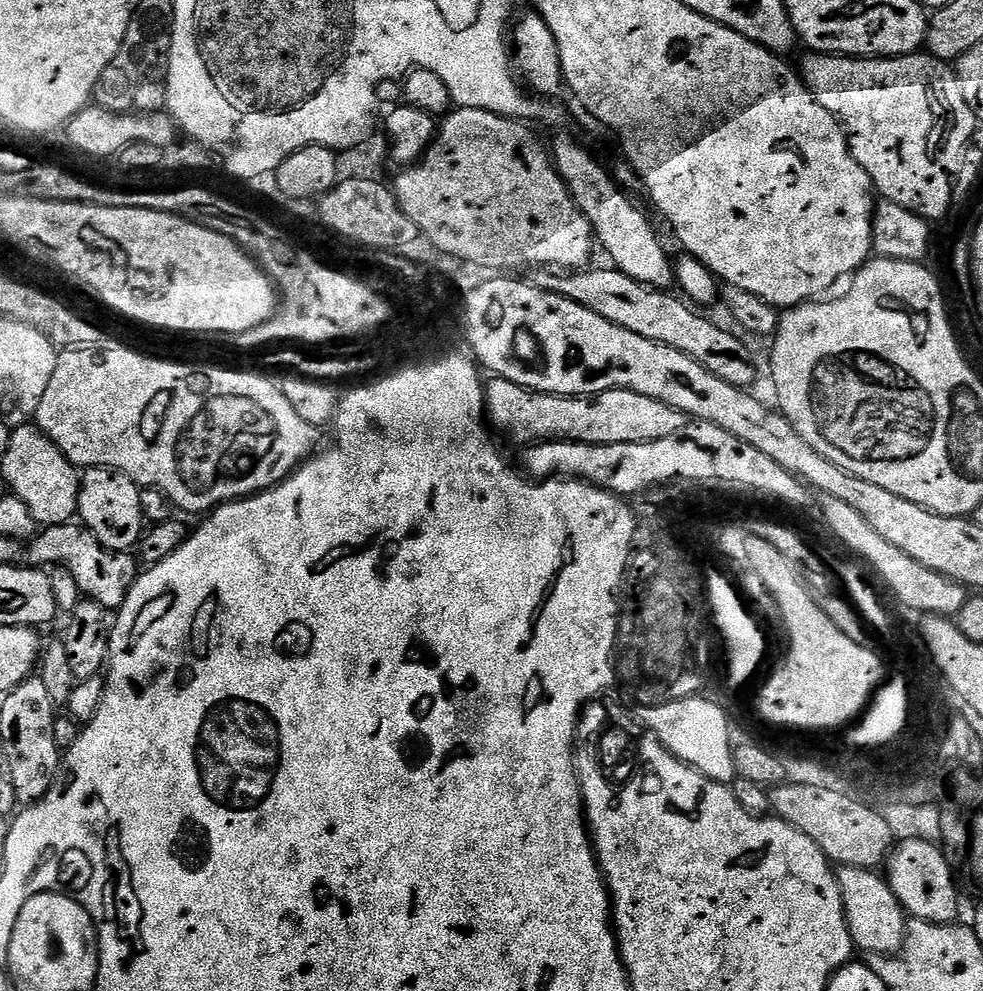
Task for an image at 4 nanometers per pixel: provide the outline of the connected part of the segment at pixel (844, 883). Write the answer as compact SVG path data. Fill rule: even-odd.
M846 867L839 869L838 879L844 903L844 917L853 945L859 951L861 948L861 953L864 954L873 952L879 956L891 956L899 952L904 947L909 917L898 902L887 879L879 871L871 868Z

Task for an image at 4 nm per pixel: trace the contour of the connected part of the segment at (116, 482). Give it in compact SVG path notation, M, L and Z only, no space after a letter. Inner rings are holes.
M89 468L81 475L78 516L102 546L115 552L132 552L139 545L146 531L140 490L129 476L113 468Z

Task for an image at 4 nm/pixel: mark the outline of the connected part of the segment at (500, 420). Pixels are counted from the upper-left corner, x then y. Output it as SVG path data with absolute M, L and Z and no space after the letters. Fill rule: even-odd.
M489 379L486 384L486 412L491 423L501 428L508 436L524 442L551 442L570 440L578 444L625 444L626 442L654 442L658 438L670 438L686 423L683 412L658 402L658 398L646 398L630 390L615 388L597 396L551 396L545 392L532 392L509 380Z

